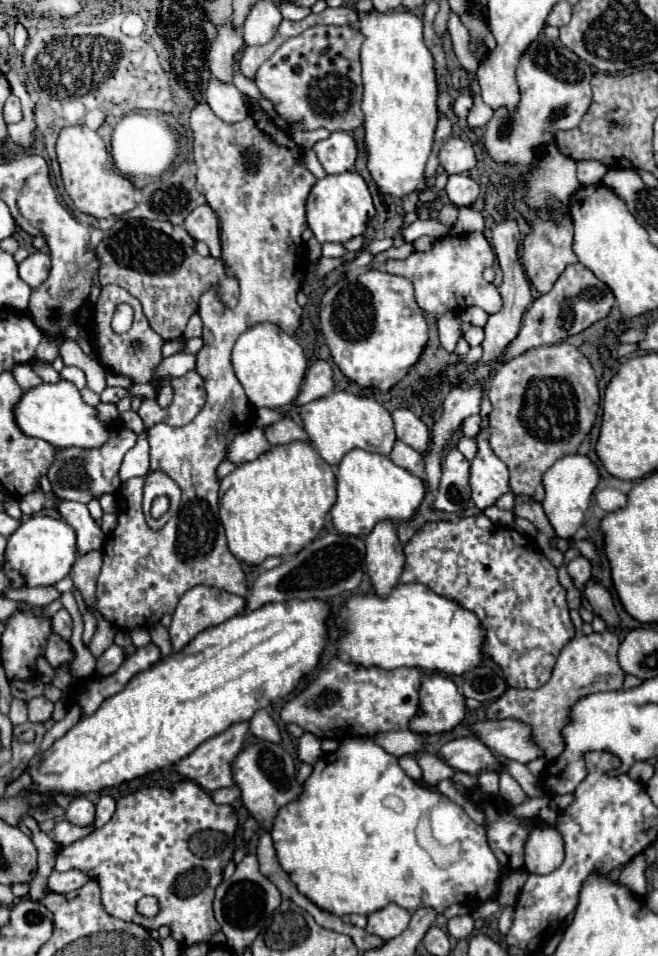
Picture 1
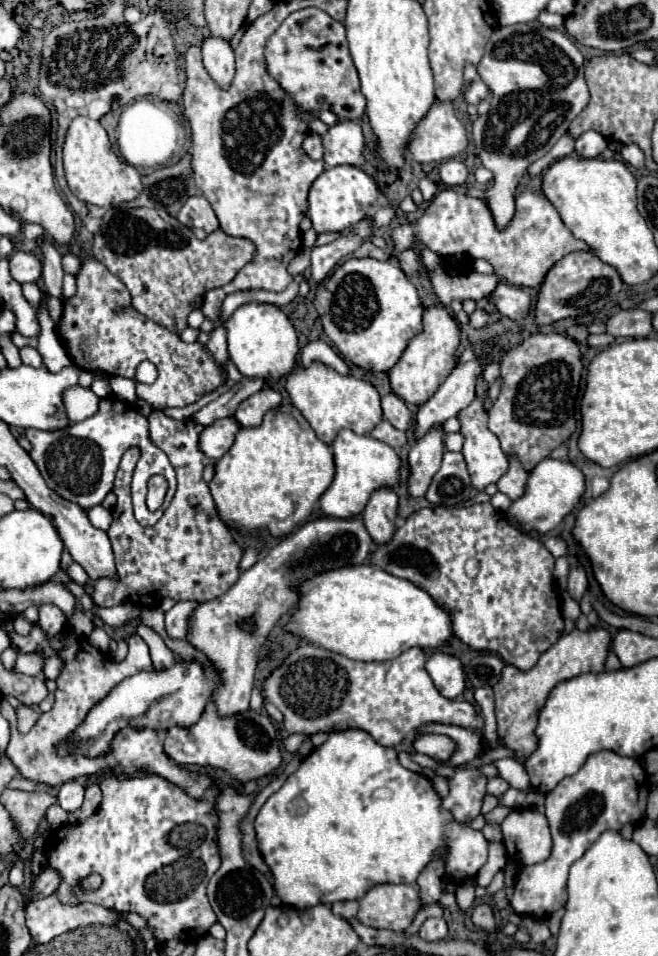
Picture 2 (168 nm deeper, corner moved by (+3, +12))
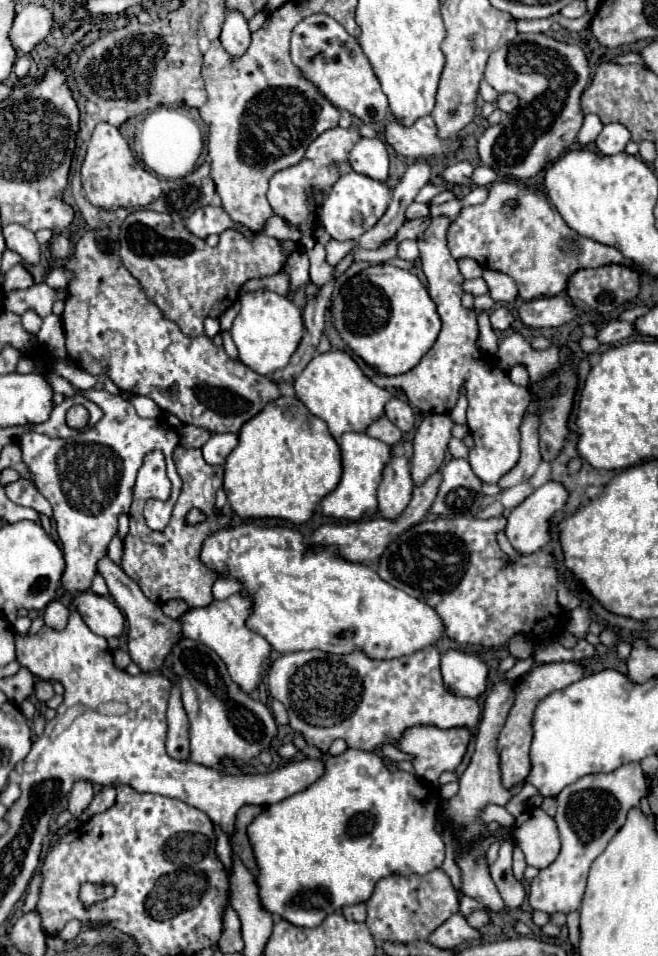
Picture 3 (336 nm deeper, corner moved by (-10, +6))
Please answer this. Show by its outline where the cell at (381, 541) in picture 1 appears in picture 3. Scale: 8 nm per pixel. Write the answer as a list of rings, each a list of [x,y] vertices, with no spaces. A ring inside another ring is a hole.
[[[392,454],[388,464],[384,466],[382,482],[378,488],[380,516],[396,518],[410,502],[414,490],[414,482],[410,478],[410,462],[404,456]]]

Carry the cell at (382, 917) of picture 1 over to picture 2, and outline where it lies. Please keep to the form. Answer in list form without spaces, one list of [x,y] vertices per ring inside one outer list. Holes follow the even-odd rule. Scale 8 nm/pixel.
[[[379,884],[359,902],[359,922],[371,928],[405,930],[417,914],[417,884]]]

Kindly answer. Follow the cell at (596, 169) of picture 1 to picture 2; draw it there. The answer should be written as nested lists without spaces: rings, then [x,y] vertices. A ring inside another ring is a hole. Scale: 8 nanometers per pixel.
[[[585,132],[577,138],[575,142],[575,152],[581,158],[597,158],[605,148],[607,148],[607,140],[599,134],[599,132]]]

